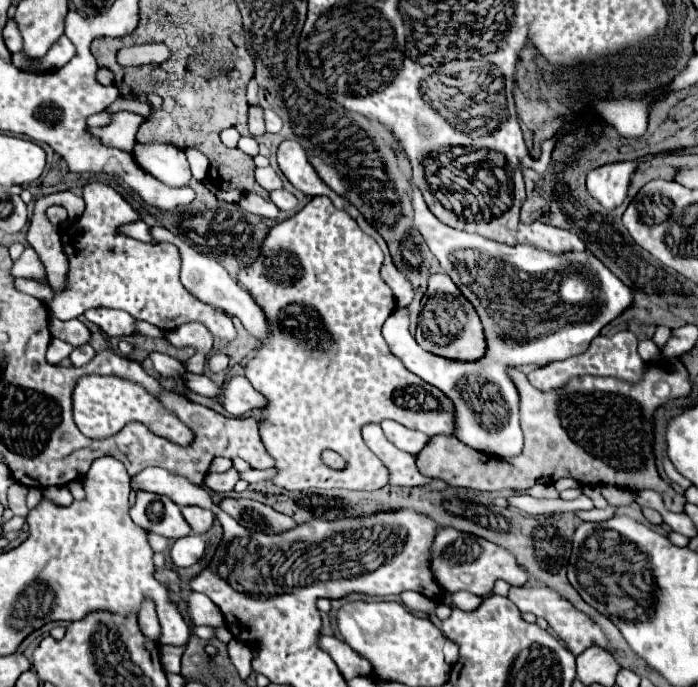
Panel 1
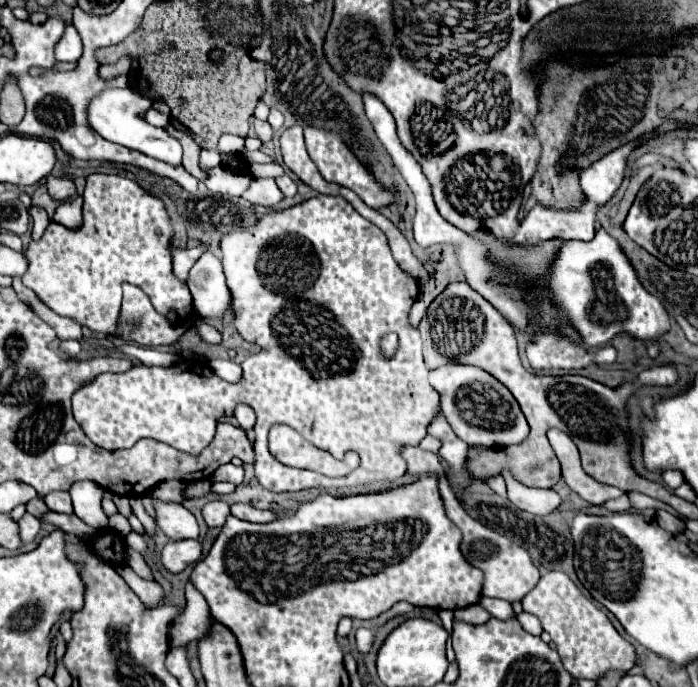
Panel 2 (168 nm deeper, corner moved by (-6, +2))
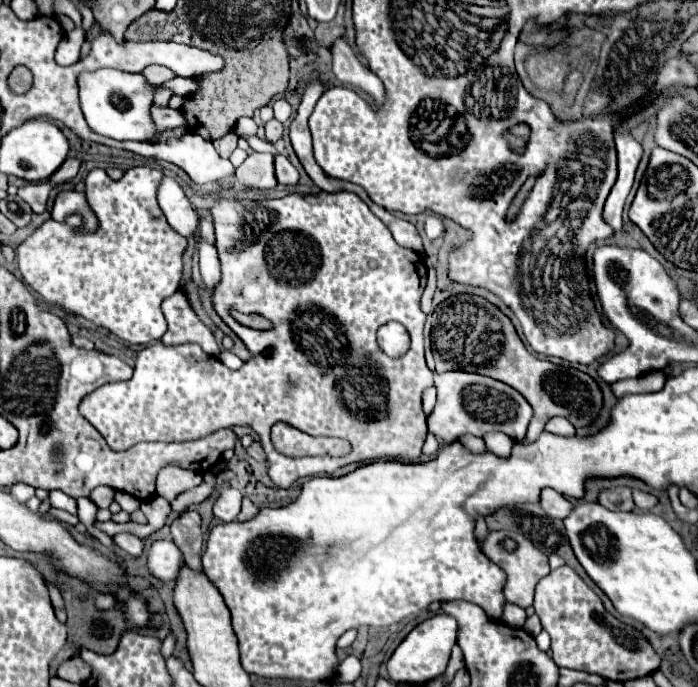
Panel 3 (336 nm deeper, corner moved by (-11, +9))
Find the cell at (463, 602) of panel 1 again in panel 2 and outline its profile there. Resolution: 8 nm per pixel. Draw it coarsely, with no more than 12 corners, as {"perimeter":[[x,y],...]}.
{"perimeter":[[483,596],[481,604],[497,620],[515,616],[511,602]]}

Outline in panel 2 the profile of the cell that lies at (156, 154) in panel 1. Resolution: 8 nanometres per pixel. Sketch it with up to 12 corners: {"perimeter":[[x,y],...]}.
{"perimeter":[[107,88],[87,120],[105,140],[181,164],[179,140],[147,124],[149,90]]}

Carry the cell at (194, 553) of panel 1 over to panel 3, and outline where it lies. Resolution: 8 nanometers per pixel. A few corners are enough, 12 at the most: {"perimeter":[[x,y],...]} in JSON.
{"perimeter":[[154,541],[148,553],[150,573],[162,581],[178,577],[184,565],[180,547]]}

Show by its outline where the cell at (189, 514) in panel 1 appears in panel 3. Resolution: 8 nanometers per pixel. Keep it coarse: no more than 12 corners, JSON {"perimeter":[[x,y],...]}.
{"perimeter":[[224,489],[214,503],[214,515],[234,521],[242,493]]}

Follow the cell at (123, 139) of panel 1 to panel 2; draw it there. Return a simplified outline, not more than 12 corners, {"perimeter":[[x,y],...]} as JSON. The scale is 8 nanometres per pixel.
{"perimeter":[[151,108],[147,112],[147,122],[153,126],[169,124],[169,116]]}

